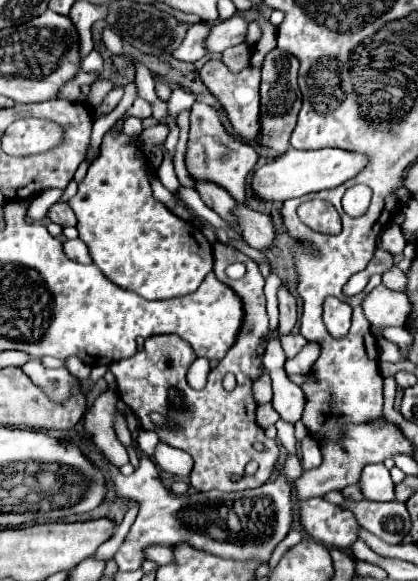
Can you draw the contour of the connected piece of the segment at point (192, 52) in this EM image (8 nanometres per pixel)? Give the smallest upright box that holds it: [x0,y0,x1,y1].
[171,23,209,63]

